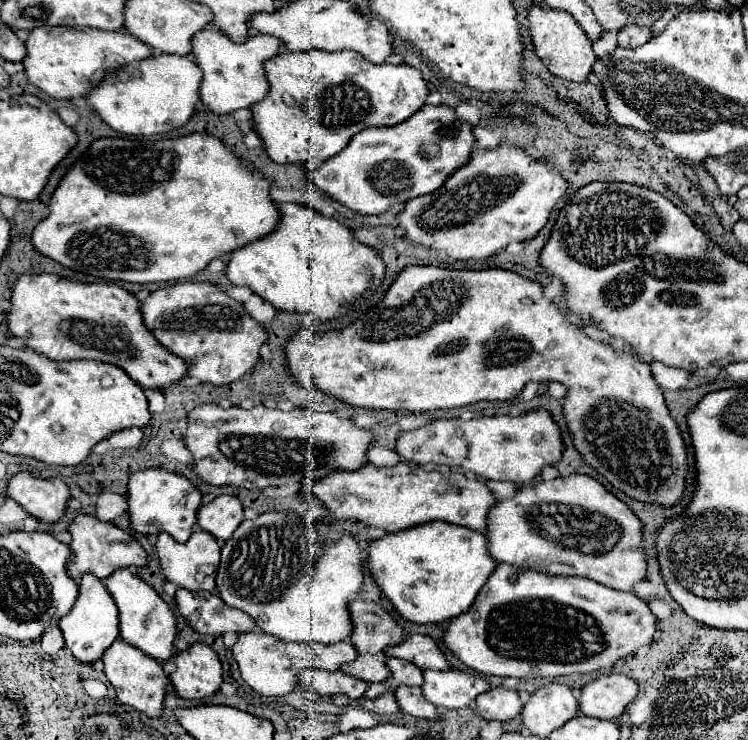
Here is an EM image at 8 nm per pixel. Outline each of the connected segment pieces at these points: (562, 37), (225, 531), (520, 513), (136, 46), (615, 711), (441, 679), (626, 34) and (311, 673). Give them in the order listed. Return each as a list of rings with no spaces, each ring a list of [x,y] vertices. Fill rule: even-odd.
[[[534,5],[530,9],[530,35],[534,41],[536,55],[544,61],[544,65],[550,69],[550,73],[554,73],[556,77],[562,77],[566,81],[578,81],[578,83],[584,83],[584,79],[588,79],[598,57],[592,51],[592,41],[584,35],[584,31],[572,19],[572,15],[568,15],[564,11],[542,9],[542,7]]]
[[[220,495],[214,501],[200,505],[200,511],[196,515],[196,527],[208,531],[220,543],[224,543],[232,537],[234,529],[242,521],[242,505],[236,497]]]
[[[568,475],[554,481],[538,481],[530,487],[520,487],[512,499],[498,501],[488,511],[488,555],[496,563],[508,563],[528,571],[546,575],[568,575],[594,579],[610,589],[632,591],[634,583],[646,575],[646,559],[642,551],[642,523],[614,493],[590,475]]]
[[[36,27],[30,31],[26,41],[24,73],[28,81],[48,93],[54,99],[84,97],[104,75],[118,63],[130,63],[146,59],[152,49],[136,37],[122,31],[100,31],[100,29],[76,29],[76,27]],[[110,59],[110,67],[104,61]]]
[[[606,673],[580,689],[580,713],[596,719],[616,719],[638,695],[636,681],[626,675]]]
[[[458,669],[448,671],[422,671],[424,697],[434,703],[438,709],[462,709],[474,703],[474,699],[488,691],[488,683],[472,673],[464,673]]]
[[[636,25],[624,27],[624,29],[618,31],[618,43],[620,43],[620,47],[624,47],[624,49],[636,49],[636,47],[644,45],[646,41],[650,41],[650,37],[652,37],[650,29],[646,29],[646,27],[636,27]]]
[[[306,669],[300,673],[300,683],[316,691],[318,695],[344,693],[350,699],[358,699],[366,691],[366,681],[350,677],[342,671],[324,671],[324,669]]]

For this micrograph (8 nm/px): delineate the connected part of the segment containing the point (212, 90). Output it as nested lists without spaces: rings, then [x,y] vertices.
[[[204,29],[192,37],[194,63],[202,69],[200,101],[216,115],[232,113],[236,109],[248,109],[268,93],[268,81],[264,77],[262,63],[274,57],[282,49],[280,39],[268,35],[252,35],[248,43],[234,43],[218,29]]]

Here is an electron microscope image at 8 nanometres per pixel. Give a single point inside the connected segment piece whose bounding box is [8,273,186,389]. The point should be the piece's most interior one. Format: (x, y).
(64, 320)

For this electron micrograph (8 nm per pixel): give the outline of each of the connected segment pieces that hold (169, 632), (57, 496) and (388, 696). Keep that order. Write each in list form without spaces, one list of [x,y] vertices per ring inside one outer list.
[[[116,569],[110,577],[104,579],[104,585],[118,607],[120,637],[160,663],[170,659],[174,655],[172,643],[176,637],[176,617],[166,601],[146,581],[132,575],[128,569]]]
[[[20,471],[10,477],[6,495],[38,521],[54,523],[64,515],[70,491],[60,479],[42,479]]]
[[[384,693],[384,695],[376,697],[376,699],[364,699],[362,697],[362,707],[366,707],[372,713],[378,713],[378,715],[398,713],[398,705],[396,705],[396,699],[394,699],[394,693]]]

